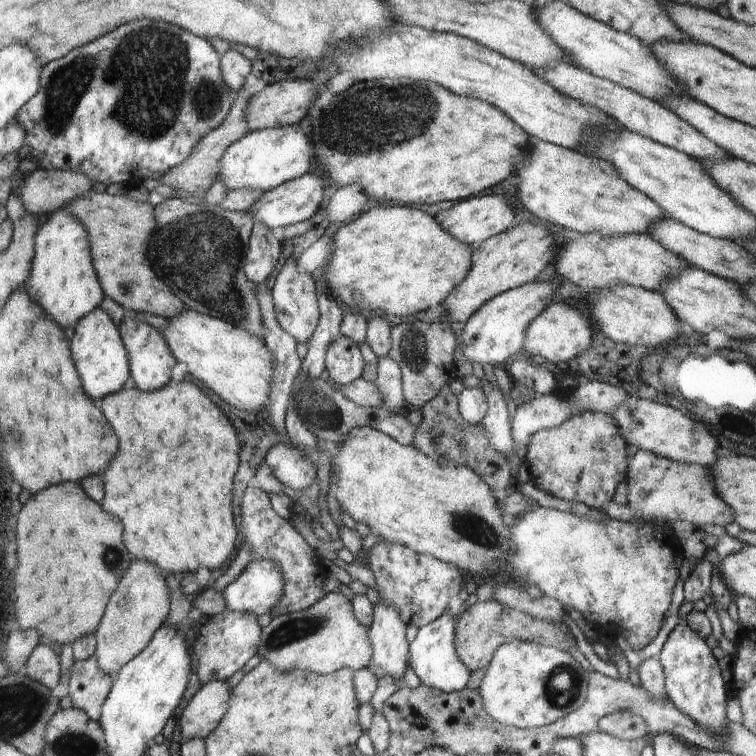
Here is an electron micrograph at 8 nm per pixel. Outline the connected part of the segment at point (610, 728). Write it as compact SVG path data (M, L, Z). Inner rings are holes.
M614 711L598 721L598 729L621 739L632 740L646 736L647 722L632 711Z

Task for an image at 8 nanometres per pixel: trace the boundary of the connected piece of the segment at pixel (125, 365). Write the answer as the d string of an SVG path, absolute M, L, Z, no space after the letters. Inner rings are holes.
M101 307L95 308L77 324L75 335L71 340L71 347L75 363L80 368L80 374L84 376L84 386L96 398L104 398L112 392L122 390L133 376L131 352L124 340L121 325L114 322L112 316L106 310L102 310Z

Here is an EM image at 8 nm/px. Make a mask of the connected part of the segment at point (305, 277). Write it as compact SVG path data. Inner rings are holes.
M287 256L286 262L276 275L275 283L270 287L273 296L275 313L278 324L298 342L307 342L314 334L314 328L318 322L318 305L316 302L316 290L314 290L314 280L310 278L310 273L299 271L298 260Z

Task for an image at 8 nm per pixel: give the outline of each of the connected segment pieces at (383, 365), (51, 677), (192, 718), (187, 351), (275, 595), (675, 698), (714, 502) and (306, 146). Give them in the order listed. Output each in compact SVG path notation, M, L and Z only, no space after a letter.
M389 356L378 357L375 383L383 396L384 408L396 411L402 406L405 398L401 385L401 368Z
M44 641L36 648L23 672L37 681L46 683L52 690L56 690L62 682L62 662L60 660L62 660L60 653L58 654L52 648L50 642Z
M209 680L195 694L181 720L185 740L206 740L220 724L228 710L232 690L226 681Z
M190 308L169 321L164 334L176 358L188 366L188 371L195 378L208 384L208 388L222 396L230 406L248 412L268 410L275 362L265 341L244 327Z
M260 559L248 563L242 574L223 590L223 595L228 610L254 613L258 618L265 619L282 598L284 587L282 569L273 560Z
M680 621L668 634L658 655L660 664L663 665L666 698L670 699L678 710L689 714L701 727L708 727L717 735L726 734L729 724L726 724L724 714L724 682L720 676L720 666L710 646L704 642L704 636L686 622Z
M638 449L634 456L631 456L630 468L628 468L627 471L626 478L628 480L628 501L626 505L634 510L634 512L638 515L646 516L650 519L653 519L654 517L662 517L665 522L670 523L670 525L676 521L688 520L688 522L692 522L694 527L706 526L706 524L710 524L710 526L728 526L728 524L735 520L735 512L733 511L733 508L717 493L717 486L715 485L712 476L713 474L711 473L711 470L704 465L686 464L682 461L673 461L668 457L660 456L655 452Z
M270 127L250 131L231 144L221 158L221 169L217 179L228 186L228 192L237 188L269 191L282 183L306 175L316 166L315 146L301 127Z

